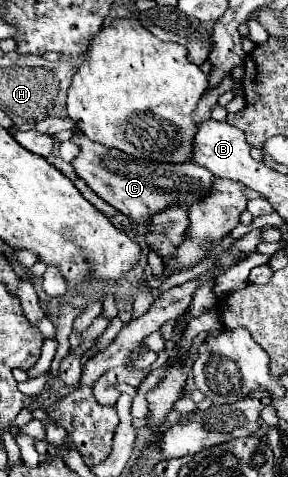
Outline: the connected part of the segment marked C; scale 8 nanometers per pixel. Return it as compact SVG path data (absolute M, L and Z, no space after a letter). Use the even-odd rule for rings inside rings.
M73 129L77 135L73 143L81 145L79 157L71 163L75 167L75 173L109 205L119 209L123 215L133 219L135 223L147 223L153 213L163 211L163 207L171 203L185 203L193 205L195 201L203 199L207 189L211 187L213 175L197 165L195 161L185 163L153 163L147 159L133 159L127 153L121 153L117 149L109 149L105 145L99 145L91 141L89 137L83 137L79 129Z

